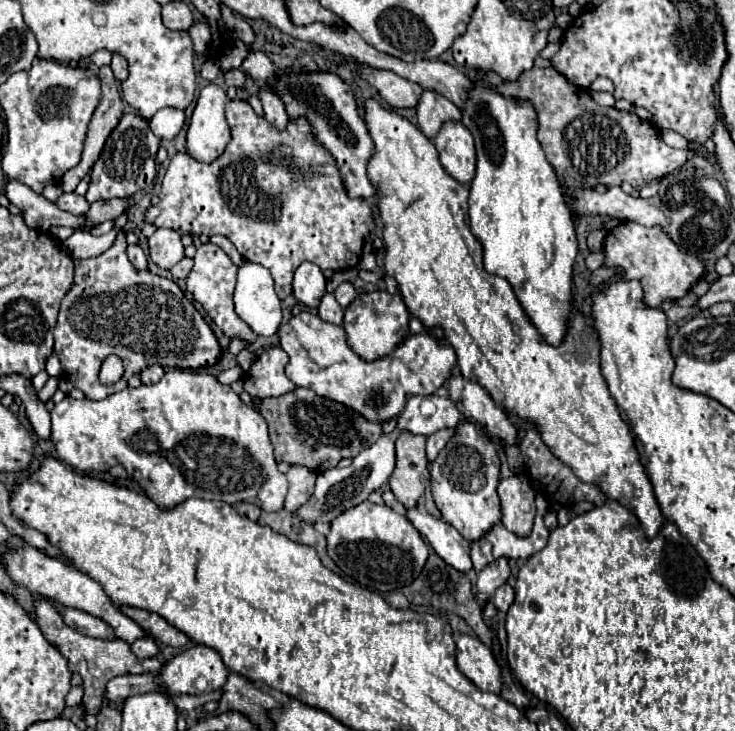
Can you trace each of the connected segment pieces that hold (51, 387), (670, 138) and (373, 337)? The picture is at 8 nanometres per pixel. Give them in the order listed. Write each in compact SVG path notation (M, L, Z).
M51 376L51 378L45 382L45 386L39 390L39 400L41 400L41 402L47 402L47 400L57 392L57 384L59 384L59 378Z
M665 128L665 130L661 130L661 134L663 134L663 140L665 140L671 148L687 148L687 140L685 140L681 134L677 134L675 130Z
M367 292L357 296L351 306L345 308L343 328L349 346L363 360L377 360L391 354L409 334L409 310L399 294L389 292Z

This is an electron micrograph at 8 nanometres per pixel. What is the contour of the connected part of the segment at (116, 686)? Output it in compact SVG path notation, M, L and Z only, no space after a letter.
M197 644L181 654L175 654L171 660L167 660L159 672L145 672L145 674L125 674L125 676L115 676L113 680L109 680L107 684L107 698L109 700L125 700L129 696L135 694L147 694L147 692L163 692L169 696L179 696L179 694L201 694L201 690L197 690L195 682L197 678L203 676L207 680L207 690L205 692L213 692L223 688L223 684L227 682L229 670L225 668L219 652L215 648Z

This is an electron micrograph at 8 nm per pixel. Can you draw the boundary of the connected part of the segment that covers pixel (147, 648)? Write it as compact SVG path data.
M145 636L145 638L135 640L135 642L131 644L131 650L133 650L133 654L135 654L137 658L141 658L141 660L143 660L143 658L153 658L153 656L157 656L159 646L157 646L155 638Z

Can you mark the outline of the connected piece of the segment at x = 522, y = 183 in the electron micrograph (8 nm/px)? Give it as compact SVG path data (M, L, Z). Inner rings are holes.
M479 72L475 76L473 88L467 90L467 100L461 114L461 122L473 134L477 150L477 172L469 190L469 226L483 244L485 270L511 282L529 320L549 344L557 346L563 340L569 316L575 312L571 298L571 276L577 256L577 238L573 216L565 204L555 170L547 162L545 152L537 140L537 112L529 100L507 98L499 94L495 86L485 80L485 74Z

